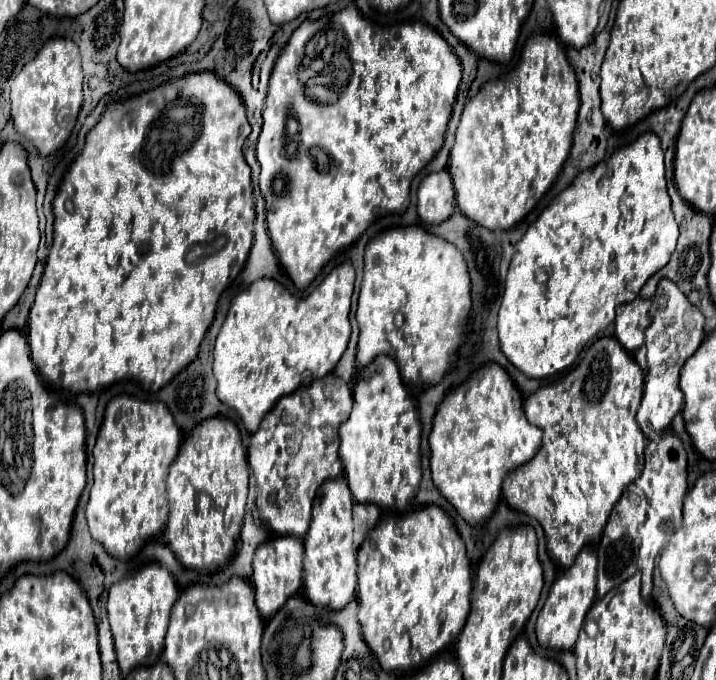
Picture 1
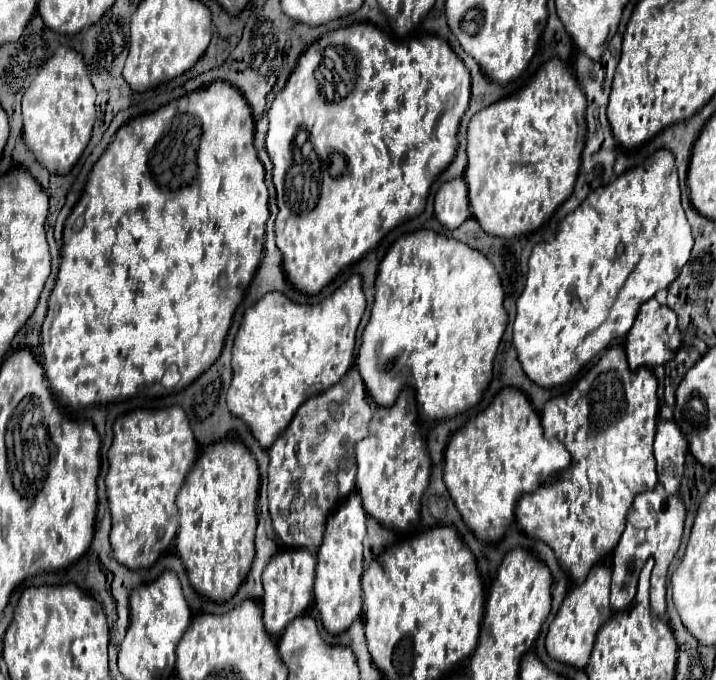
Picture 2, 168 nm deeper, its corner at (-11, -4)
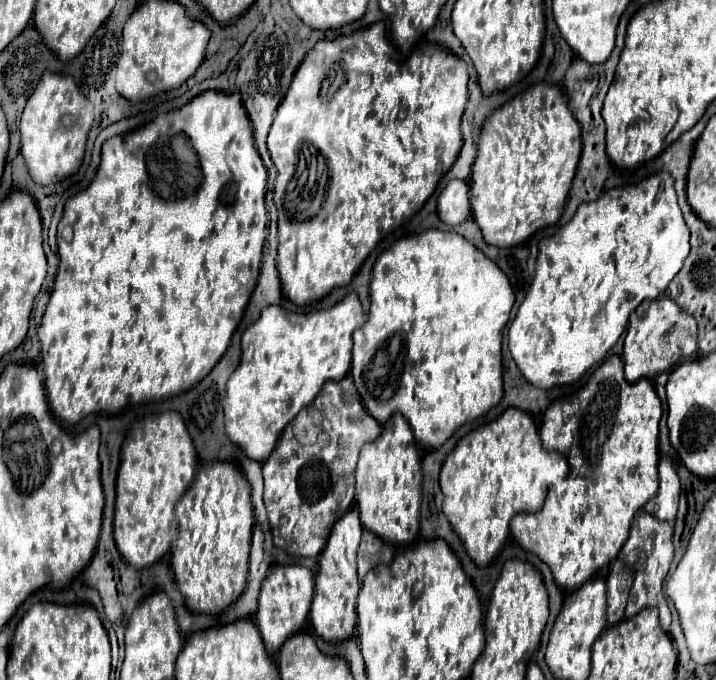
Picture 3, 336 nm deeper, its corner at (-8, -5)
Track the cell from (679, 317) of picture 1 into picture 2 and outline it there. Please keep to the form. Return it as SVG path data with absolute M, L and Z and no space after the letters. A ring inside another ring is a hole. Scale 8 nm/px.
M659 417L655 435L655 459L659 481L663 483L667 493L675 493L679 489L687 447L687 437L679 429L679 425L673 419Z

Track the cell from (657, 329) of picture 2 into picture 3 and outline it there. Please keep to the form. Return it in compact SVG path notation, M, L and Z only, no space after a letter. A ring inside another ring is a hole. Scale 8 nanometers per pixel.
M658 296L654 300L644 300L630 316L630 326L624 338L624 370L626 380L636 382L640 378L656 378L668 372L680 358L688 358L698 352L698 328L692 314L686 314L674 300Z

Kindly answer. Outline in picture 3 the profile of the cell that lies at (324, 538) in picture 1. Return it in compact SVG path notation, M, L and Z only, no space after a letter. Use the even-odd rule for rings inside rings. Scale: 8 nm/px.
M352 508L340 518L340 522L336 522L324 546L324 552L320 554L310 620L316 634L326 642L340 642L344 638L352 638L356 628L356 596L360 590L360 580L356 576L356 550L360 544L360 536L360 516L358 510Z

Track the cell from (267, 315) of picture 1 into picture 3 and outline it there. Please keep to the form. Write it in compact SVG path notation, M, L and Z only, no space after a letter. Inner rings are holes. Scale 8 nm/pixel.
M356 292L348 294L342 302L328 310L312 312L312 314L296 314L288 312L280 306L264 308L264 314L248 326L242 336L242 360L238 368L232 372L226 384L226 400L224 400L224 424L226 436L232 444L240 446L250 460L264 462L268 454L276 448L276 442L282 430L296 418L296 414L316 398L322 386L328 380L342 380L350 370L350 350L352 350L352 332L362 326L366 314L360 306Z

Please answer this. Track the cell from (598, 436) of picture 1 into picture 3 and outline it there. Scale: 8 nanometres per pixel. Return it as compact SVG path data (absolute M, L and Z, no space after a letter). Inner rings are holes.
M620 356L606 358L590 376L588 384L566 400L552 402L542 418L540 438L548 452L562 452L568 458L568 476L548 490L544 508L536 514L518 514L510 522L511 537L524 550L534 552L552 570L554 582L564 590L578 590L600 568L616 560L630 534L630 524L636 512L656 494L658 454L658 422L662 404L654 384L646 378L630 384L624 378Z

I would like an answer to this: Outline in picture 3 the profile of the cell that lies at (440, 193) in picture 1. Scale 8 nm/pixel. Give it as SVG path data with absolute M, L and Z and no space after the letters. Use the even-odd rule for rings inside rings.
M452 180L446 184L438 198L438 216L444 224L458 226L470 216L468 190L468 184L460 180Z

